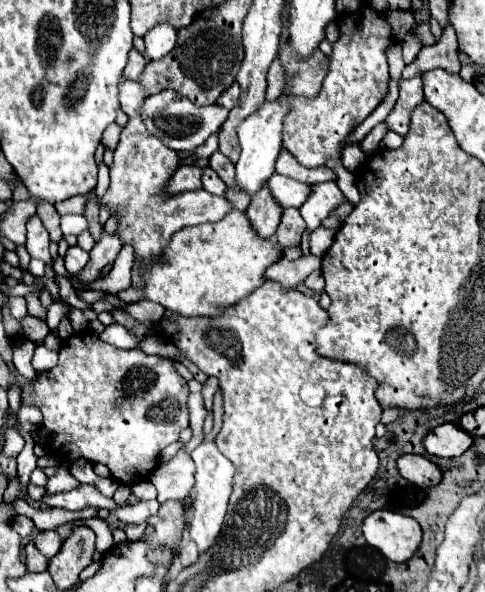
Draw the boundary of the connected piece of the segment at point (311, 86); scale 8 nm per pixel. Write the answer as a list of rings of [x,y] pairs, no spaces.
[[[282,38],[280,58],[282,58],[284,70],[292,76],[292,94],[306,96],[306,98],[318,96],[322,88],[322,80],[328,72],[328,58],[320,50],[316,50],[314,56],[310,56],[308,60],[294,60],[288,54],[290,52],[288,52],[286,38]]]

